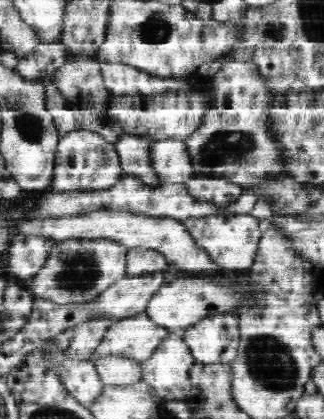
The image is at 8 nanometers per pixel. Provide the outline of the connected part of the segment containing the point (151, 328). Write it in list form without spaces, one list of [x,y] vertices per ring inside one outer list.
[[[142,310],[112,323],[90,358],[96,360],[100,356],[120,354],[141,362],[150,358],[172,333],[176,331],[156,324],[148,311]]]

